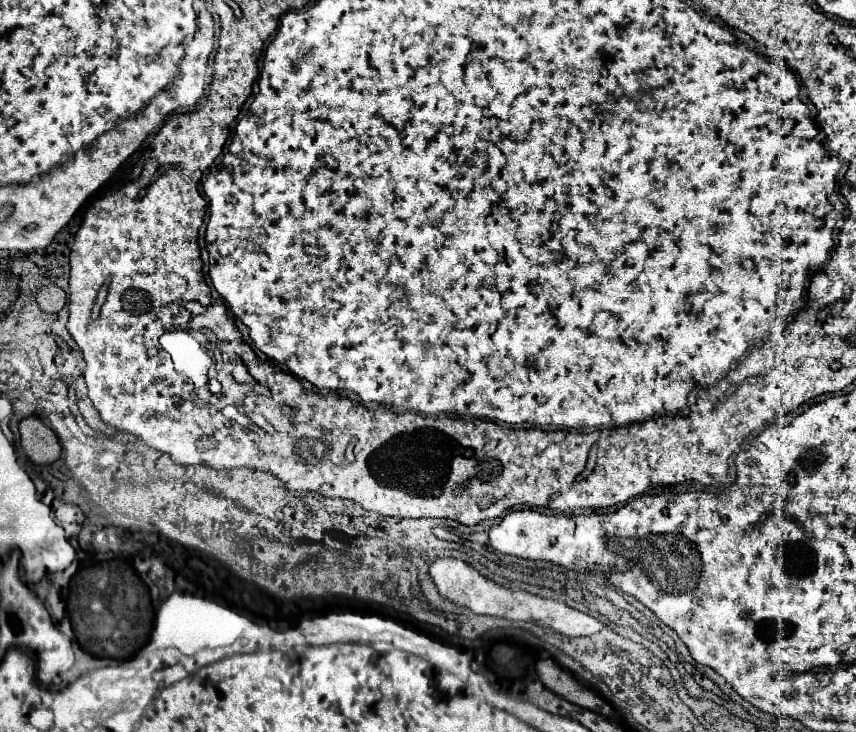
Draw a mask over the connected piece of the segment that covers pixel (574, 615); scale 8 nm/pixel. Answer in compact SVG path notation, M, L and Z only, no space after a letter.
M437 559L429 567L429 575L443 597L447 597L449 601L453 601L457 605L471 609L477 615L493 615L493 617L505 617L505 619L513 619L513 621L533 621L533 623L551 627L569 637L583 637L583 635L597 633L595 617L591 617L583 611L577 611L561 601L543 599L543 597L531 595L527 591L505 589L505 587L493 583L491 579L485 579L483 575L479 575L471 565L467 565L461 559Z

